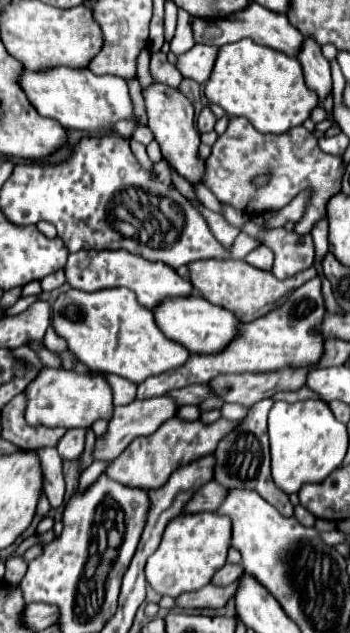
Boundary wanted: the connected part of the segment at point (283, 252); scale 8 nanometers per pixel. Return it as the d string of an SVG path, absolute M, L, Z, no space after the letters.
M248 220L240 230L244 234L256 238L260 244L268 246L274 252L272 274L280 280L290 278L290 276L310 268L314 262L312 236L296 236L294 232L288 232L284 228L266 232L252 220Z

